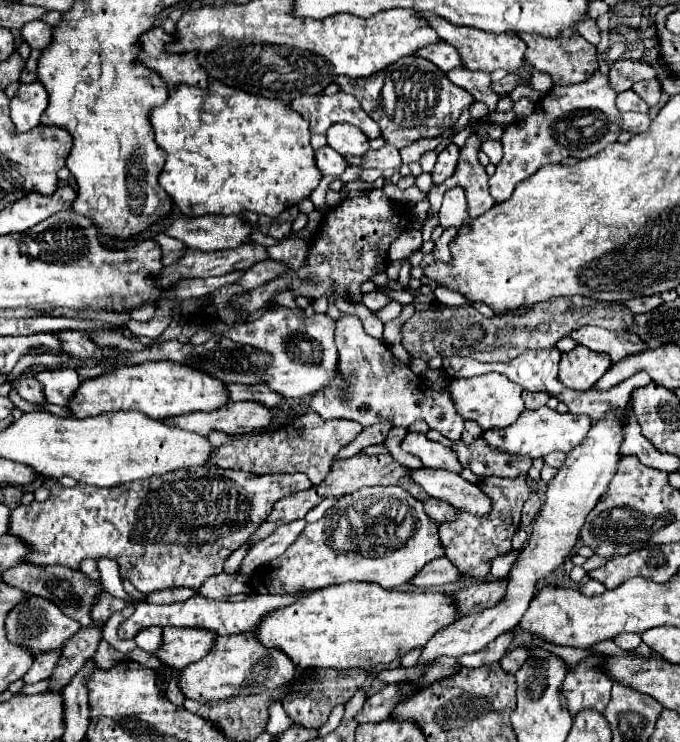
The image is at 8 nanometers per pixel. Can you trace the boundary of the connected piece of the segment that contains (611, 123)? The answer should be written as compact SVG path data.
M598 71L590 81L578 85L554 85L546 97L536 103L532 115L510 123L502 135L504 157L490 177L490 195L496 203L510 199L514 187L534 175L542 165L560 163L564 157L592 157L614 143L622 131L644 133L650 127L652 119L648 113L622 113L616 109L614 101L616 91L610 87L608 77Z

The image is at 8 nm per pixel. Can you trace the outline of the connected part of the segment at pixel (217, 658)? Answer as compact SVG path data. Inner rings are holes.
M250 631L218 637L212 651L206 657L182 669L182 677L178 683L182 693L196 701L214 701L214 699L218 701L232 695L258 695L264 693L266 689L276 689L292 681L296 673L294 661L278 649L264 647L254 635L256 633Z

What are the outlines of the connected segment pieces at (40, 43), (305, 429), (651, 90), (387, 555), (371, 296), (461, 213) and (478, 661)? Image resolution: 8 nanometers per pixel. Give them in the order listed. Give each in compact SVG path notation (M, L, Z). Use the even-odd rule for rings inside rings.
M30 21L22 27L20 35L32 49L46 49L52 43L52 25L44 21Z
M308 411L288 427L282 427L272 433L258 433L252 437L236 437L230 443L216 447L212 451L210 463L224 467L224 469L242 469L250 473L306 473L314 485L322 483L326 473L330 471L332 459L338 455L338 451L348 445L358 433L362 431L362 425L358 421L350 419L334 419L326 421L318 417L318 413Z
M650 79L650 81L638 81L632 85L632 89L652 107L658 103L660 99L660 81L658 79Z
M392 485L362 487L346 497L340 497L338 503L334 507L330 507L320 521L308 523L306 529L302 531L302 535L298 537L298 541L294 541L294 545L290 545L290 549L286 549L284 555L270 561L268 565L258 569L250 577L250 585L256 593L314 591L314 589L322 589L322 587L338 585L338 583L346 583L346 581L368 581L368 583L378 583L386 589L394 589L394 587L408 583L426 563L444 555L444 545L440 543L438 527L440 527L440 523L436 519L432 519L430 515L426 515L422 501L414 499L406 489L392 487ZM360 509L366 515L364 521L348 519L348 529L354 531L352 549L340 551L340 527L344 527L344 523L340 521L340 513L360 513Z
M372 291L372 293L366 293L366 297L362 299L362 303L370 309L370 311L378 311L382 307L386 307L392 299L380 291Z
M462 187L448 189L446 195L444 195L444 201L442 201L442 209L440 209L440 225L442 225L442 229L456 227L460 231L466 221L468 221L468 213L466 213L464 189Z
M514 629L510 631L504 631L502 635L498 635L490 645L486 645L484 649L476 651L476 653L470 653L466 657L460 657L458 663L462 667L478 667L478 665L488 665L488 663L494 663L494 661L500 661L502 655L508 651L510 643L514 641Z

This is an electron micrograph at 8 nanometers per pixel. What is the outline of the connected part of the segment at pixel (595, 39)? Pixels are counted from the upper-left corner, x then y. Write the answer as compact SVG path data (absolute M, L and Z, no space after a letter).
M594 19L592 21L586 21L586 25L578 25L578 33L586 41L590 41L592 45L598 45L600 43L600 31L598 31L598 25L596 25Z

